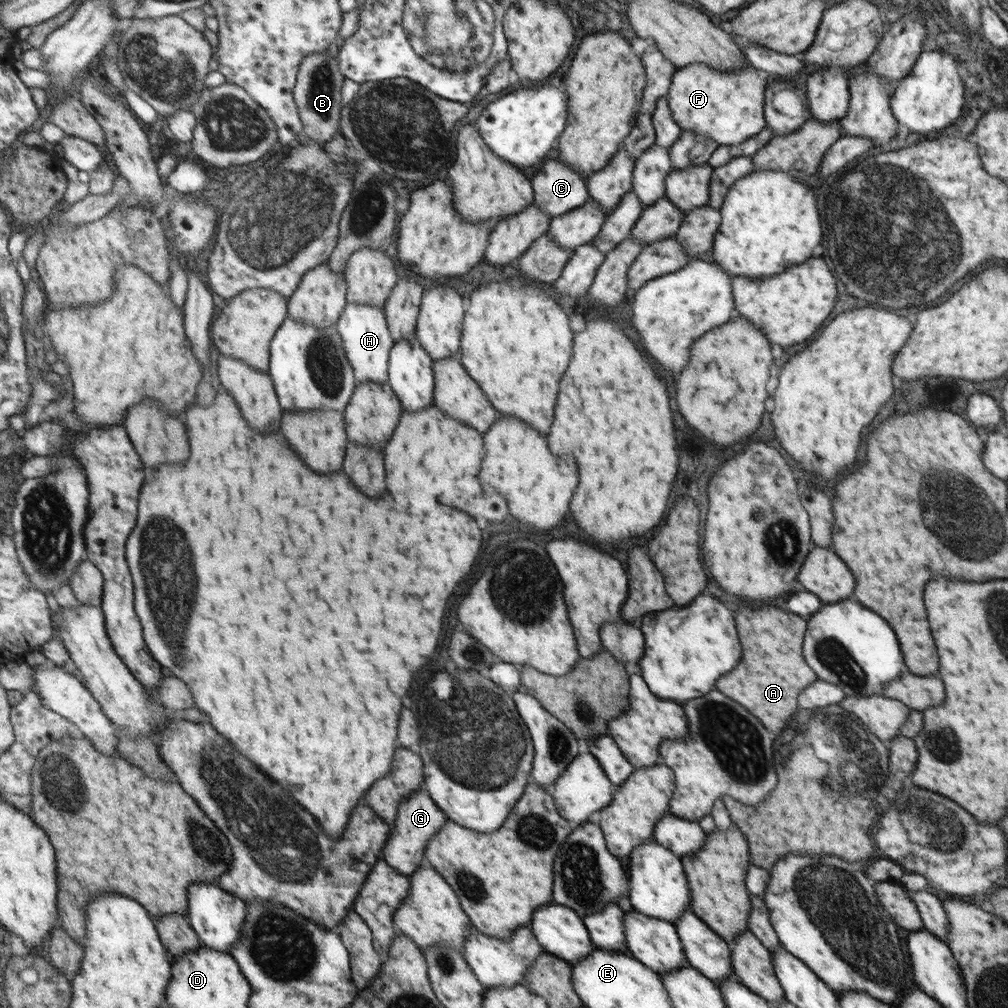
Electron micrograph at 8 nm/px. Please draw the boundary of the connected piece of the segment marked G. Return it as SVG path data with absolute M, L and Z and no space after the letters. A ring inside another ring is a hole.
M418 789L415 793L410 793L404 802L400 801L400 818L396 818L391 825L390 836L383 846L383 858L392 867L395 867L400 874L410 876L426 863L426 846L436 833L442 830L447 820L440 806L424 789Z

